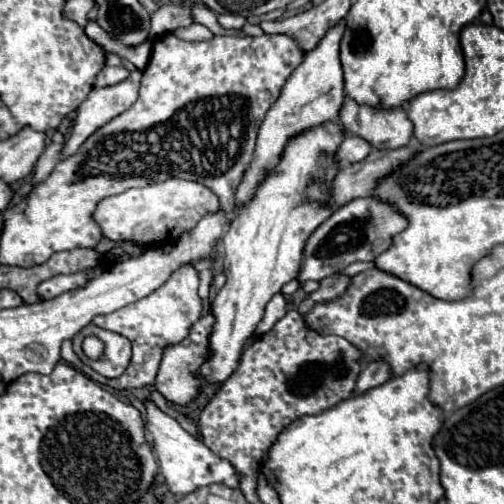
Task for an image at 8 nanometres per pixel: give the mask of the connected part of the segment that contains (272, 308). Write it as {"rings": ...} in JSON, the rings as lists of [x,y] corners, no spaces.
{"rings":[[[276,294],[270,302],[268,302],[268,306],[266,306],[266,314],[264,314],[264,320],[258,324],[258,328],[256,328],[256,334],[264,334],[264,332],[268,332],[282,316],[284,316],[287,312],[287,304],[286,300],[284,300],[284,296],[282,294]]]}

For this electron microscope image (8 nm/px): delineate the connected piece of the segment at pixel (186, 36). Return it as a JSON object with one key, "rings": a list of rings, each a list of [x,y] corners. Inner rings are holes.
{"rings":[[[192,24],[188,28],[178,28],[176,34],[180,36],[180,39],[186,41],[203,41],[212,38],[212,32],[202,24]]]}

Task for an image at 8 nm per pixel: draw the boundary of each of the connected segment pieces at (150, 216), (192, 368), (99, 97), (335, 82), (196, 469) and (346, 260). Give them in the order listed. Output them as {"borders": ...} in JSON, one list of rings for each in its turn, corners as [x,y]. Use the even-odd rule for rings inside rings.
{"borders":[[[[170,178],[146,188],[130,188],[122,194],[100,200],[94,210],[94,220],[102,228],[104,238],[112,242],[130,240],[138,246],[150,248],[160,244],[174,244],[178,236],[182,232],[190,232],[204,214],[216,210],[218,196],[214,196],[214,192],[210,192],[206,186],[190,180]]],[[[206,314],[206,316],[200,316],[198,322],[194,324],[194,328],[190,330],[190,334],[178,342],[178,344],[170,344],[164,348],[162,352],[162,362],[160,362],[160,370],[158,370],[158,376],[156,376],[156,390],[176,402],[176,404],[188,404],[196,392],[198,392],[198,386],[202,386],[202,380],[196,376],[198,374],[198,368],[200,364],[204,362],[204,358],[208,356],[208,336],[212,332],[212,324],[214,324],[214,316],[212,314]]],[[[134,70],[128,80],[108,88],[94,88],[88,94],[88,98],[78,108],[72,134],[64,144],[64,150],[62,150],[64,156],[72,156],[90,134],[94,134],[100,126],[110,122],[114,116],[126,112],[136,102],[140,76],[142,72]]],[[[344,24],[332,28],[320,40],[320,44],[312,52],[306,54],[304,62],[290,74],[290,78],[282,86],[282,92],[280,92],[278,100],[272,104],[270,112],[266,112],[266,116],[260,124],[260,132],[258,132],[258,140],[256,140],[256,148],[254,148],[254,158],[248,164],[248,168],[244,170],[242,180],[240,180],[236,194],[234,194],[234,204],[236,204],[234,214],[238,212],[240,206],[248,204],[254,198],[254,192],[258,190],[262,180],[266,180],[266,176],[276,168],[278,160],[282,158],[286,144],[294,136],[298,136],[306,130],[312,130],[324,122],[330,122],[334,118],[338,120],[338,110],[340,110],[342,100],[344,100],[344,80],[342,80],[342,66],[340,66],[340,54],[338,54],[342,28],[344,28]]],[[[146,402],[146,410],[148,410],[146,426],[154,440],[154,450],[158,456],[160,472],[166,478],[166,486],[172,494],[186,496],[186,494],[198,490],[200,486],[210,486],[214,482],[226,484],[230,488],[238,488],[240,476],[226,460],[222,460],[214,452],[210,452],[198,438],[188,434],[172,416],[164,414],[154,402]]],[[[368,196],[368,198],[358,198],[352,200],[350,204],[340,206],[326,222],[322,222],[306,240],[304,248],[304,260],[302,268],[298,274],[300,282],[306,280],[322,280],[326,276],[336,274],[338,270],[346,268],[352,262],[364,260],[370,262],[374,256],[384,252],[392,238],[400,234],[406,228],[406,220],[398,216],[392,206]]]]}

